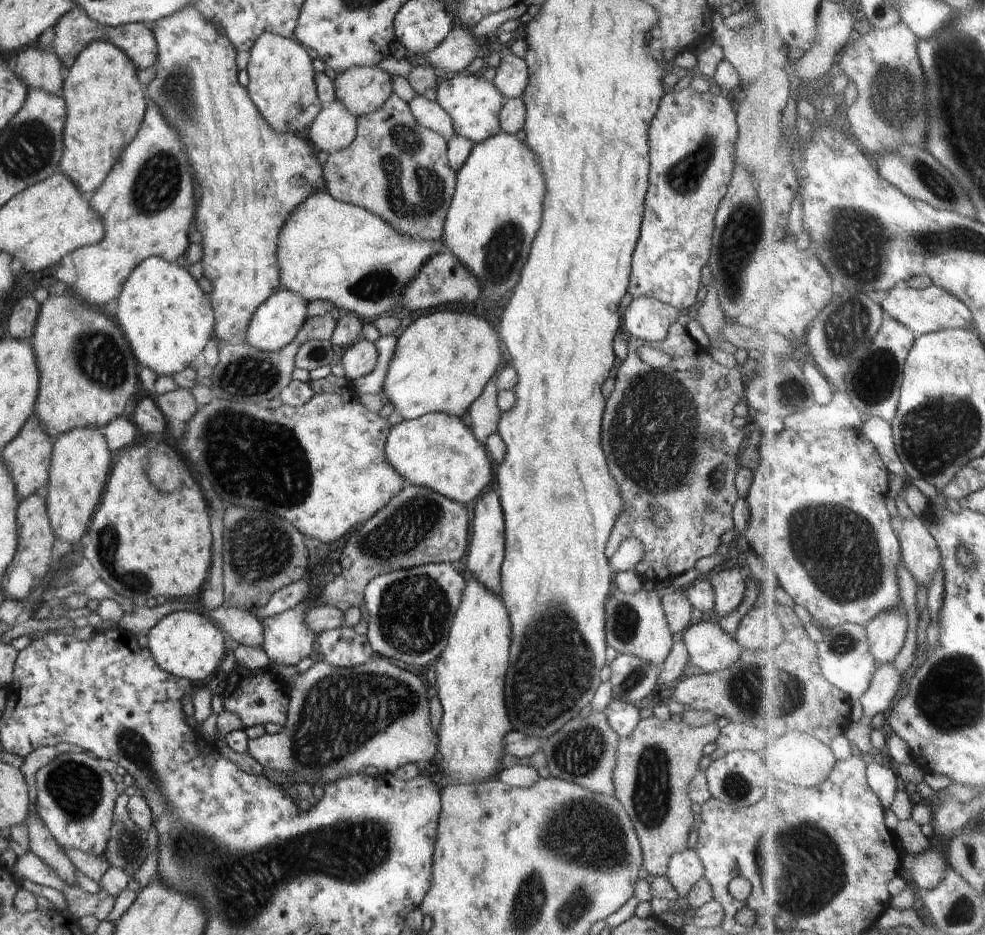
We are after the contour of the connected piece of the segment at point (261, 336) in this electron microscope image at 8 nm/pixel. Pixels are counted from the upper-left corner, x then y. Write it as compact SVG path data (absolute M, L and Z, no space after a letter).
M279 288L266 302L262 302L256 312L252 314L248 330L246 330L245 343L258 350L258 352L276 352L276 350L282 350L284 346L294 341L300 328L305 324L308 304L298 294L294 294L292 290Z

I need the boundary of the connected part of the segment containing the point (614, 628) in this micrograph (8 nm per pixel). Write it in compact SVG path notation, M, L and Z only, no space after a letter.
M656 582L652 590L641 589L635 594L626 594L614 586L606 602L607 646L614 648L618 654L630 654L650 666L658 666L658 672L669 656L675 638L666 622L658 591L665 584Z

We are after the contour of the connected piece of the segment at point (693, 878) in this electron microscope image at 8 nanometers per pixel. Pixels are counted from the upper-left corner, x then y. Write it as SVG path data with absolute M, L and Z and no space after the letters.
M688 848L670 858L668 872L665 876L674 890L678 892L681 901L684 901L694 884L704 877L704 868L702 868L702 862L700 862L698 854L695 854L695 850Z

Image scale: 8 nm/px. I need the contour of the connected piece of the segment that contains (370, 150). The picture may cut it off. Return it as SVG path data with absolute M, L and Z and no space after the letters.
M392 93L377 110L358 117L356 138L350 146L325 155L323 170L326 191L339 202L360 206L390 222L406 236L422 240L441 240L457 178L457 173L448 163L447 141L447 138L434 130L420 126L412 116L408 104Z

